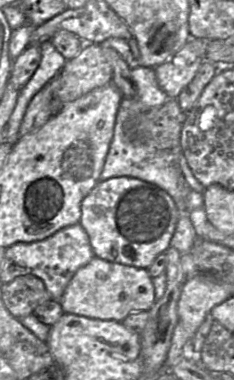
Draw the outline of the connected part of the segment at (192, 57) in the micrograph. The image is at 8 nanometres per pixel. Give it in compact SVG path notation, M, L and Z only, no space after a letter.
M190 38L187 43L167 61L154 67L161 89L169 98L176 98L192 81L206 60L210 40Z

